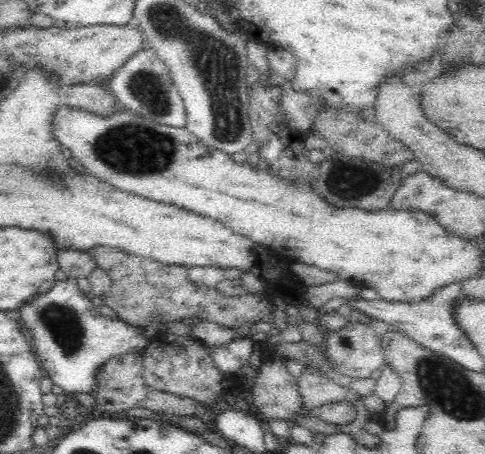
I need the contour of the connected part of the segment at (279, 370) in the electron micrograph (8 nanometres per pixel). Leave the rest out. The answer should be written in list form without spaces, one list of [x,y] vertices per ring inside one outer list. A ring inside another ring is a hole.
[[[269,358],[257,368],[257,378],[252,387],[252,402],[268,420],[293,421],[303,410],[303,399],[297,381],[280,358]]]

